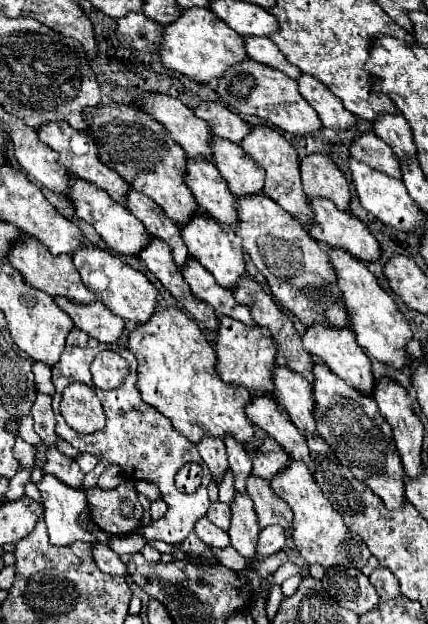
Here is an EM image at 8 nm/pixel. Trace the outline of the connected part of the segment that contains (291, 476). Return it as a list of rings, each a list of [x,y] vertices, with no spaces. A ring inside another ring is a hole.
[[[292,460],[290,466],[270,482],[270,486],[284,502],[288,502],[288,506],[294,512],[292,538],[294,538],[298,552],[302,554],[302,558],[308,564],[316,562],[326,568],[328,566],[354,566],[354,568],[362,570],[362,566],[372,556],[368,546],[362,542],[362,538],[358,538],[358,534],[348,532],[342,516],[332,508],[328,498],[324,496],[324,492],[316,486],[316,482],[304,462]]]

